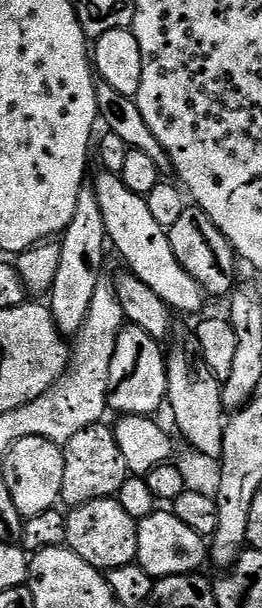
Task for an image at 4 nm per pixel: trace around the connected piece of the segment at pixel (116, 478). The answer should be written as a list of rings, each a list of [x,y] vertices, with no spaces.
[[[95,424],[91,428],[83,428],[83,432],[71,436],[71,440],[64,443],[65,463],[61,502],[66,507],[82,506],[100,498],[112,498],[131,477],[123,460],[123,452],[119,452],[119,444],[113,435],[113,426],[105,425]]]

